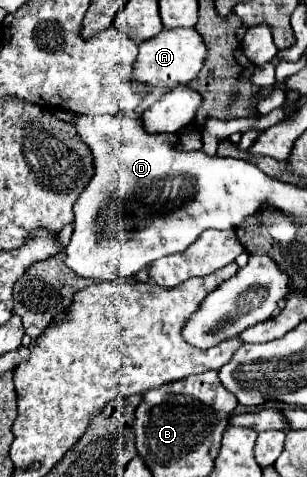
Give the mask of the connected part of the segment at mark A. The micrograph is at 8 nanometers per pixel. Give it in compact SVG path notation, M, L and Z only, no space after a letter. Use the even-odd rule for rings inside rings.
M184 27L184 29L164 29L160 35L140 43L140 53L134 63L134 79L140 83L146 83L150 87L174 87L178 83L192 81L200 69L204 67L208 55L208 45L204 43L204 37L196 31L196 27Z

